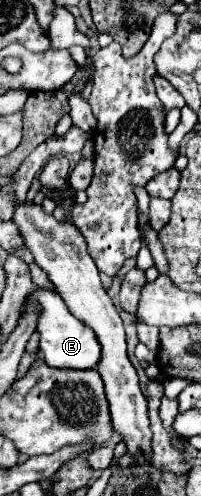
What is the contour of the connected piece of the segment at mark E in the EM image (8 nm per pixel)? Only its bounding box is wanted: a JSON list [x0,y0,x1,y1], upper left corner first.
[21,289,101,369]

